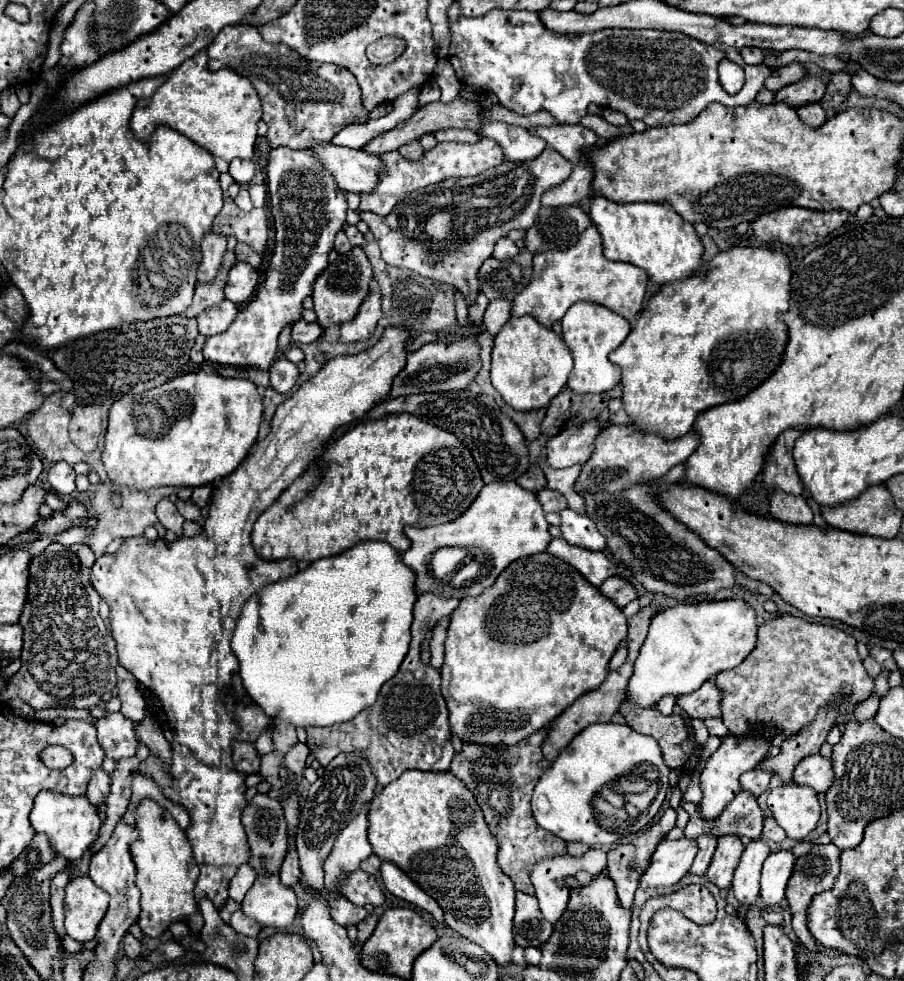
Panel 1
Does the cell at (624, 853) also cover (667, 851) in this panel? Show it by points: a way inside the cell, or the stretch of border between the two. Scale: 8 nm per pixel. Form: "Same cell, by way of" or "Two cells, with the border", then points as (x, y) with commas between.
Two cells, with the border (639, 889), (640, 876), (648, 868), (652, 854), (662, 840)

